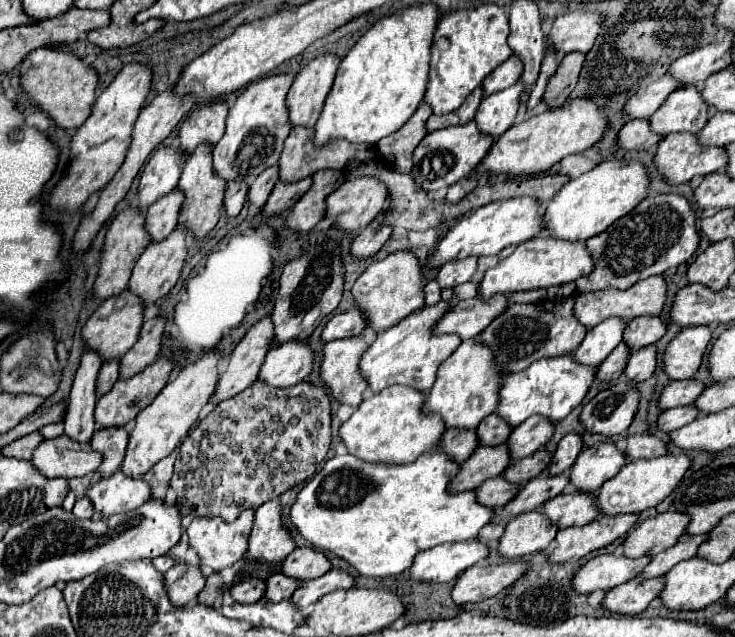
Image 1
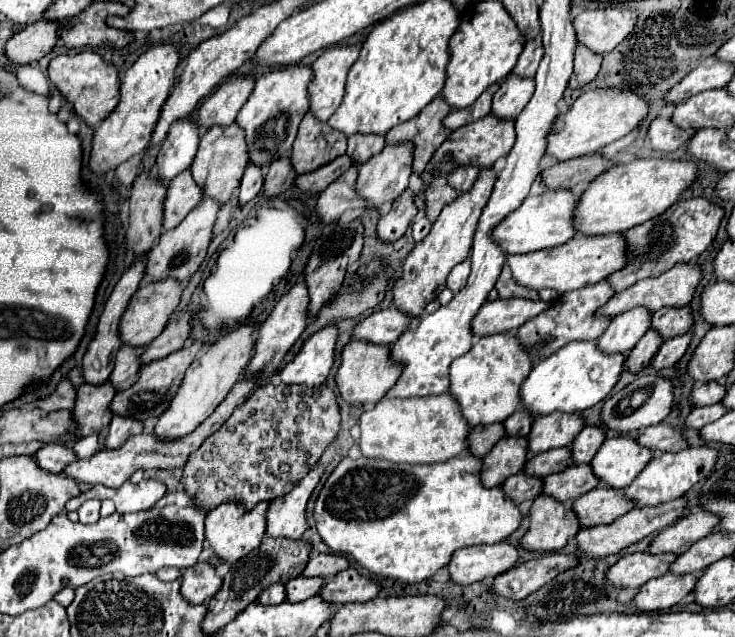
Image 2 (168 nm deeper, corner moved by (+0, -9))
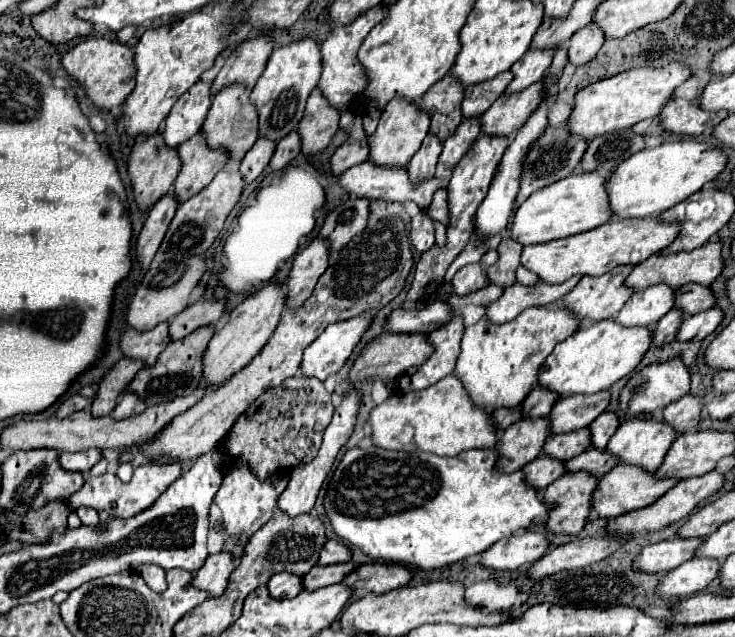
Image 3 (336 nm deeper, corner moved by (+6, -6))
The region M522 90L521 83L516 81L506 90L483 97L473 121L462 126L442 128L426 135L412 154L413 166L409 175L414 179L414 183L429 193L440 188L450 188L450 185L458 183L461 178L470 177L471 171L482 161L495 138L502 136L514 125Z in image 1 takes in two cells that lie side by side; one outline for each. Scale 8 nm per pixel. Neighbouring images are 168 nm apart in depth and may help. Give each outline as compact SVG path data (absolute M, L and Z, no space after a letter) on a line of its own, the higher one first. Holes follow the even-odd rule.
M516 81L506 90L483 97L473 119L482 135L499 138L514 125L522 90L521 83Z
M473 121L462 126L449 126L436 130L426 135L414 149L413 166L409 175L426 193L440 188L450 188L450 185L458 183L461 178L470 177L471 171L482 161L482 157L487 154L494 140L490 136L482 135Z

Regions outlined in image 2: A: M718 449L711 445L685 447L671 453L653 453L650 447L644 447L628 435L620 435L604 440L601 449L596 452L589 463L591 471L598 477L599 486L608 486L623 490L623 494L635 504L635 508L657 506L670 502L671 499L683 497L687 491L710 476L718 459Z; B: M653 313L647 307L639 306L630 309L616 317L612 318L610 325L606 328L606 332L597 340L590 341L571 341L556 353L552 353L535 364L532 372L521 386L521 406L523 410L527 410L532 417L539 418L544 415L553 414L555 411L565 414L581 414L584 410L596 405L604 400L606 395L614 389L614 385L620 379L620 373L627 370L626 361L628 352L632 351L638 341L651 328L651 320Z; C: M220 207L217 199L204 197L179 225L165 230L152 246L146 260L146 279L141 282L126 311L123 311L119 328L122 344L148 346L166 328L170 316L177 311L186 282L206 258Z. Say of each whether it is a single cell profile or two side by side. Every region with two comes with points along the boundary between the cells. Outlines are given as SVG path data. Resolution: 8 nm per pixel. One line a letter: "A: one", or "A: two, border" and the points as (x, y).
A: two, border (655, 454), (639, 473), (623, 490)
B: two, border (597, 340), (597, 346), (606, 352), (622, 351), (627, 353)
C: two, border (146, 279), (175, 277), (185, 283)

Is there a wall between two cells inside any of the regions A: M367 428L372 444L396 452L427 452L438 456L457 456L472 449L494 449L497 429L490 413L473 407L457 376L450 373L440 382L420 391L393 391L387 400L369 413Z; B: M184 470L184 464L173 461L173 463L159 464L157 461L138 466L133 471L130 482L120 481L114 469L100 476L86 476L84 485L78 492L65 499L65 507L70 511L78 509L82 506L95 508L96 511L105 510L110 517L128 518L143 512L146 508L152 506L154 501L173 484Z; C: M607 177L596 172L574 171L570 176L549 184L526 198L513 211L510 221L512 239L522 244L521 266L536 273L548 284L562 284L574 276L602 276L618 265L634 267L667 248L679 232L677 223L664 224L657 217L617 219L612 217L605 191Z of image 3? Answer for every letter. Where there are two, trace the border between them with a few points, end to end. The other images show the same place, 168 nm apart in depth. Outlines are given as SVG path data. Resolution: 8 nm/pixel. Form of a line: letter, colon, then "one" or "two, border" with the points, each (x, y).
A: one
B: one
C: two, border (611, 218), (600, 225), (570, 236), (559, 237), (551, 241), (525, 245), (523, 247)

